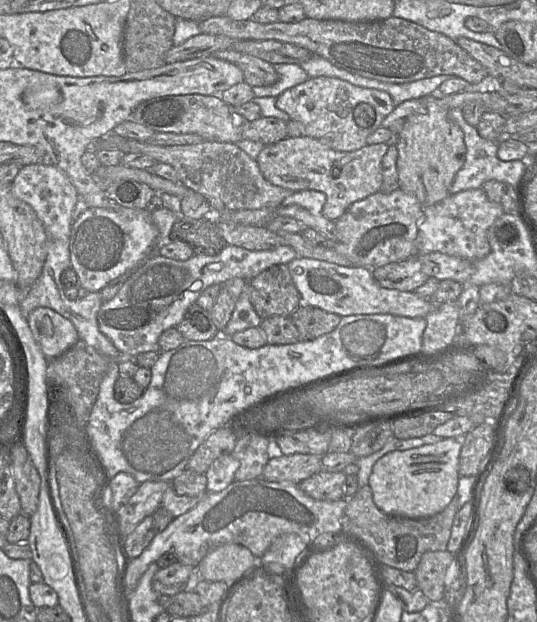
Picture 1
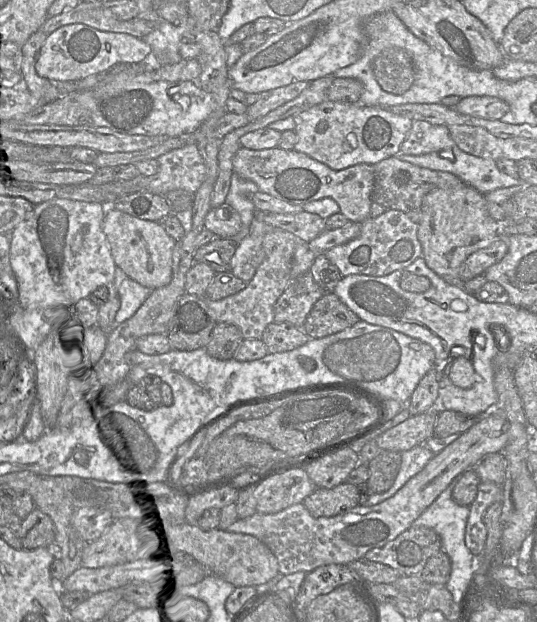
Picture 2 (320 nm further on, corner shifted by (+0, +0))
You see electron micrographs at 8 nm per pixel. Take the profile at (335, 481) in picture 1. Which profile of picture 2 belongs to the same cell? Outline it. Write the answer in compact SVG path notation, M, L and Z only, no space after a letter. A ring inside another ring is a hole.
M344 482L331 489L316 488L303 504L314 517L332 517L359 505L359 492L355 485Z

